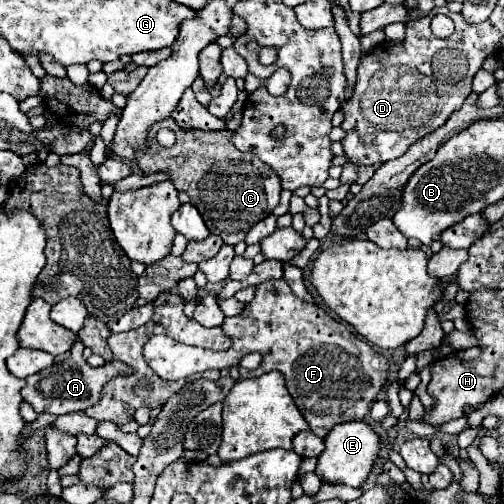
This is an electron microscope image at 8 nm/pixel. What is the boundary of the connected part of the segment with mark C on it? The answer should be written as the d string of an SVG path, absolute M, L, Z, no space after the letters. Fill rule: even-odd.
M172 118L158 122L148 132L148 150L138 158L140 170L150 176L164 172L178 190L184 190L190 196L190 202L200 210L210 234L218 234L224 244L238 244L244 240L248 230L272 214L280 202L280 178L268 164L264 164L252 152L240 152L232 144L234 132L230 130L178 130ZM160 128L170 128L176 132L176 144L164 148L154 138L154 132Z

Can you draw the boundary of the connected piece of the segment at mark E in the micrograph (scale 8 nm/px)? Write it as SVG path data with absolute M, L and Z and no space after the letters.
M344 422L328 432L324 444L326 448L318 456L318 464L314 470L316 476L328 484L346 484L352 488L360 488L362 482L368 478L380 450L378 434L366 422Z

